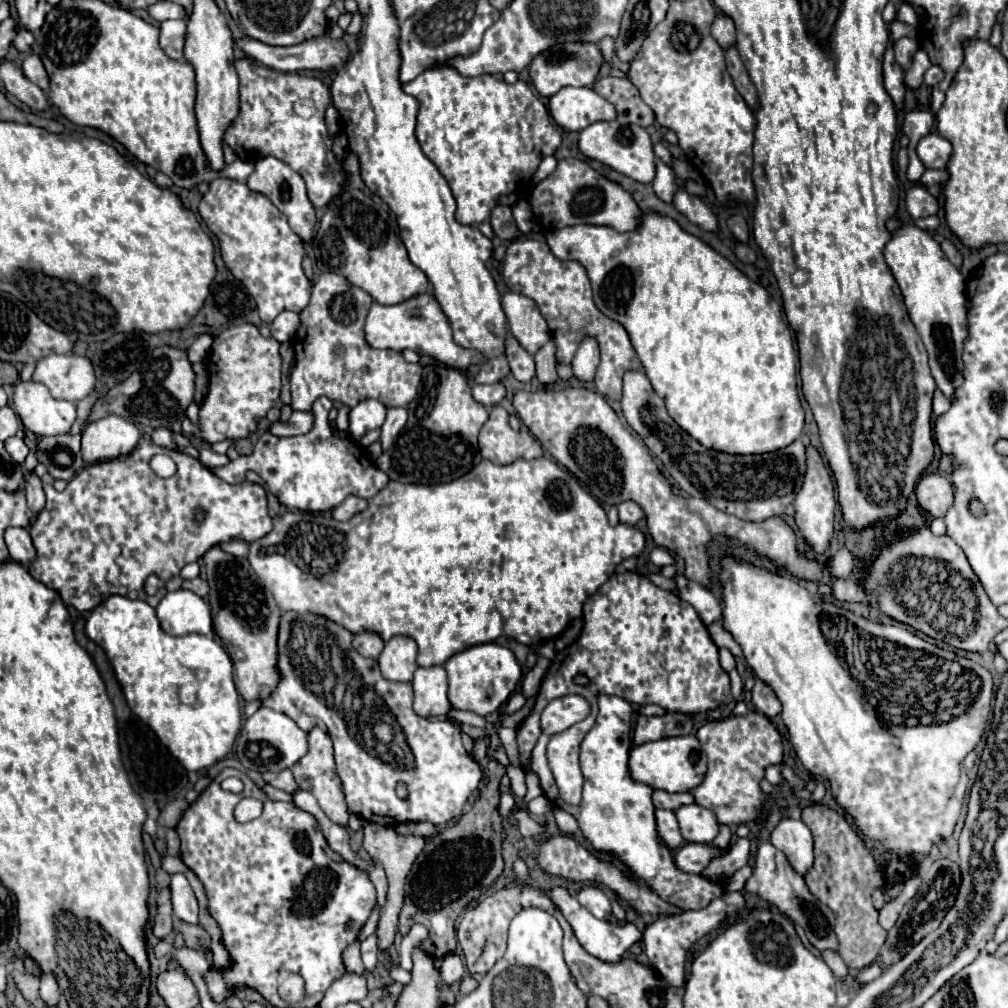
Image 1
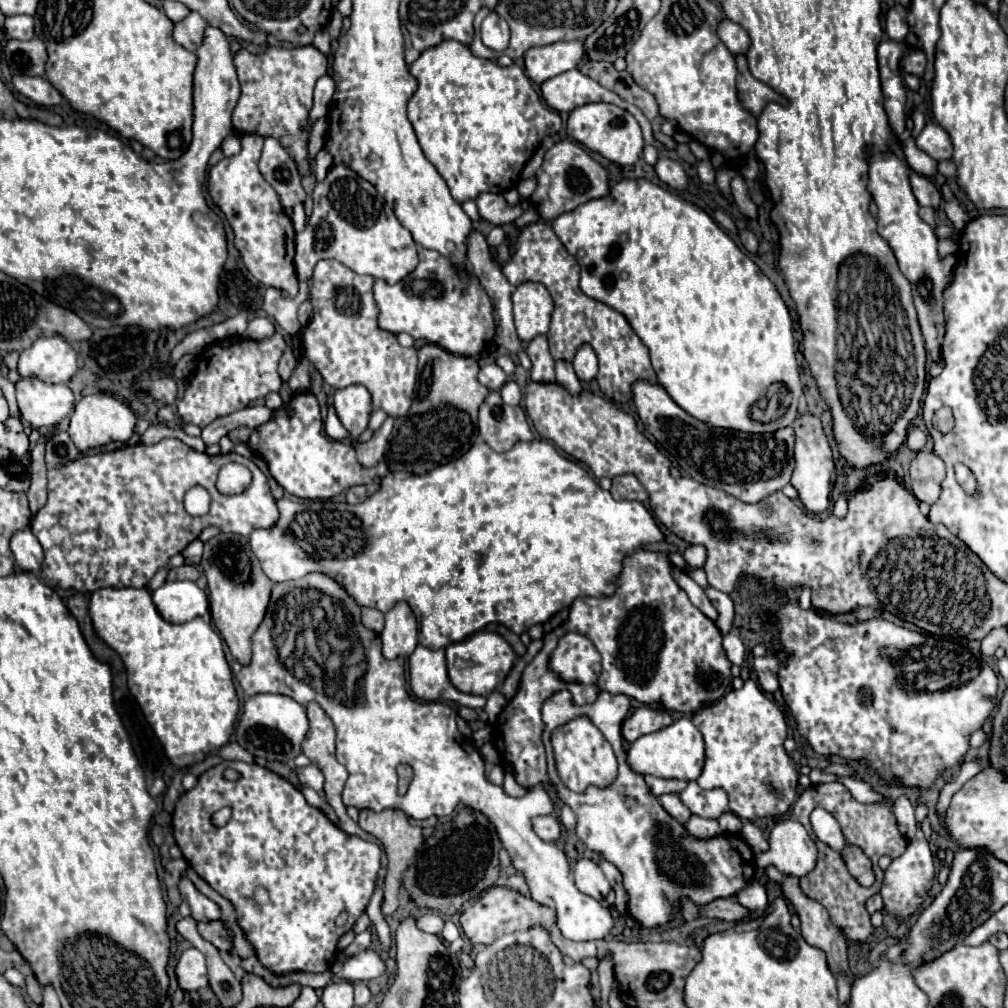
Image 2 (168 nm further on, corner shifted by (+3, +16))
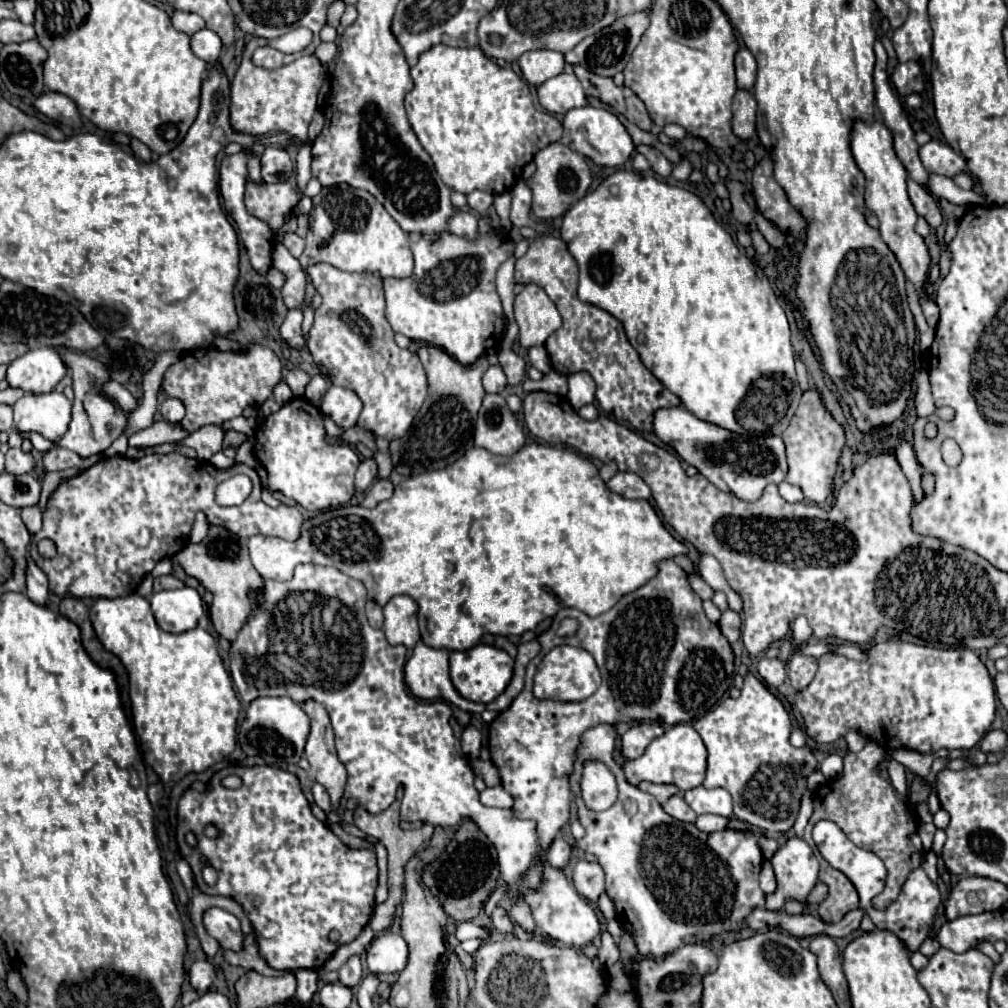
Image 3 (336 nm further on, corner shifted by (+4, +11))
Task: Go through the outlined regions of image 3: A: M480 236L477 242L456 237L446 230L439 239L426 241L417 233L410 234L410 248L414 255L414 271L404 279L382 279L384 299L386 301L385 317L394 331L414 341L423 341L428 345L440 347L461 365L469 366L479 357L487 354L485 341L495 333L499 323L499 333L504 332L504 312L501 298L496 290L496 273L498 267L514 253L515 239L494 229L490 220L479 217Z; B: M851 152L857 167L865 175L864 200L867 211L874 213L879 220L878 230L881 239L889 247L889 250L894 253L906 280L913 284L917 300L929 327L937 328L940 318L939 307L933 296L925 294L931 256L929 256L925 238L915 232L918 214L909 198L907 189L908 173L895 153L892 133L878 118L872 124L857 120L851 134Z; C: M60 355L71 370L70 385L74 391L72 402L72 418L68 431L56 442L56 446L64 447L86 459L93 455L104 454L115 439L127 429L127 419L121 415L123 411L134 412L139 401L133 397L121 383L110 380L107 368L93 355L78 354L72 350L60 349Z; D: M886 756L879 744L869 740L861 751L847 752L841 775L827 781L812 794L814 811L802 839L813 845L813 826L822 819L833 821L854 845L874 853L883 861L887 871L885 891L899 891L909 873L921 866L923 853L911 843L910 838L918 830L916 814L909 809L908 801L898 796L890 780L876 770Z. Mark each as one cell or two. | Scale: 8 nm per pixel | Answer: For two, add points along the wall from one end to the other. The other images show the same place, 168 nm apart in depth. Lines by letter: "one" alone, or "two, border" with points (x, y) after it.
A: one
B: one
C: two, border (109, 380), (100, 389), (118, 407)
D: one

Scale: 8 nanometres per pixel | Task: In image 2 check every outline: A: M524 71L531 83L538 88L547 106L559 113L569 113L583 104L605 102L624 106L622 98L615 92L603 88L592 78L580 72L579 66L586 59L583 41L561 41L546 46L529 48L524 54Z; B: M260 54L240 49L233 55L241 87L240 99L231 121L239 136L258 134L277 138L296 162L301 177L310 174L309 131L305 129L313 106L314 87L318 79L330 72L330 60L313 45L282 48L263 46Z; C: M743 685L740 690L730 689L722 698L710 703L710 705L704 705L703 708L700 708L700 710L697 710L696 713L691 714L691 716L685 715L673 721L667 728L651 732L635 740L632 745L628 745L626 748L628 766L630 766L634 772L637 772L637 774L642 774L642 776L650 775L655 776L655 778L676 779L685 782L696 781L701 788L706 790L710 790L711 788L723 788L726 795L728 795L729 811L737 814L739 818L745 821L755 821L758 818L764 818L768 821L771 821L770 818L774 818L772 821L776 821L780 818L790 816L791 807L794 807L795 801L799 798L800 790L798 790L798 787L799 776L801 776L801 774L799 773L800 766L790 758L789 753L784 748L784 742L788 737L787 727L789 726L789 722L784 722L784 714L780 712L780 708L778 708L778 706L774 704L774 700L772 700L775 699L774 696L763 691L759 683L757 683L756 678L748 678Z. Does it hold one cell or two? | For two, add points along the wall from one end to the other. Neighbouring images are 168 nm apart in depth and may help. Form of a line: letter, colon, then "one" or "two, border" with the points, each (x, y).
A: two, border (578, 67), (573, 67), (545, 79), (537, 87)
B: one
C: two, border (691, 716), (691, 721), (701, 734), (704, 742), (704, 763), (701, 772), (694, 780)

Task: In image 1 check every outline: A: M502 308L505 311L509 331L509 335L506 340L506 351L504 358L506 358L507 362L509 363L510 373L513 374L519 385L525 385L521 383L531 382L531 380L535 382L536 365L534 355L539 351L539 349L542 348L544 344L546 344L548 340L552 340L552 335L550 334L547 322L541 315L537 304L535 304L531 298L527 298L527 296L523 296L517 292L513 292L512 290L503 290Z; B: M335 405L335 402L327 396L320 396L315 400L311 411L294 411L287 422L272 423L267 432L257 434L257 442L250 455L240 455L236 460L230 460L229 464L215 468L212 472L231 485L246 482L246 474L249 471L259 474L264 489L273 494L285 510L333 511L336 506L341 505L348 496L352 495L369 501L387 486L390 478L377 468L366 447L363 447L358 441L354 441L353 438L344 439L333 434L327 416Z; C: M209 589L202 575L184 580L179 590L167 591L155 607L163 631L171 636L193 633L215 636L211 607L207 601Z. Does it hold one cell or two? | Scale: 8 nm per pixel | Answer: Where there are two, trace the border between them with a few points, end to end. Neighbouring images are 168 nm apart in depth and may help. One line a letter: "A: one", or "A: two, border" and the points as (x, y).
A: two, border (509, 334), (528, 353), (533, 355)
B: two, border (311, 410), (313, 415), (312, 426), (302, 434), (279, 436), (270, 433), (268, 430)
C: two, border (182, 588), (194, 591), (206, 598)

